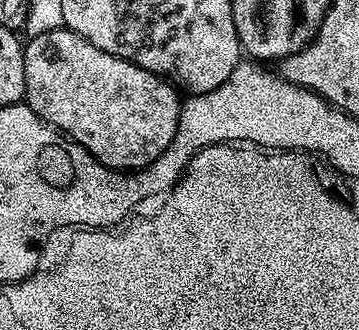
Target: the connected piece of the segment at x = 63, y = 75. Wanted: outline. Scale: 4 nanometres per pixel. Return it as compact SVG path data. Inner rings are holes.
M65 26L32 36L23 49L25 103L53 128L71 137L107 168L147 168L173 142L179 125L181 96L174 84L128 60L117 58L70 32Z

